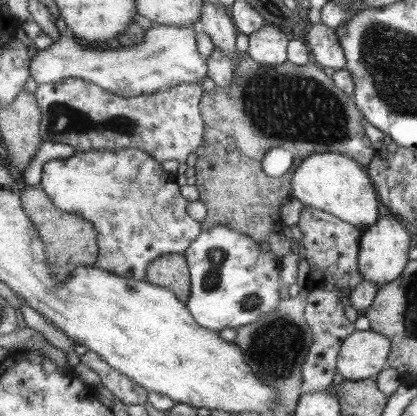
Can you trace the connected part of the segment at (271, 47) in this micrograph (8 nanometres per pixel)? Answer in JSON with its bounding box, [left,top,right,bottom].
[245,23,288,66]

